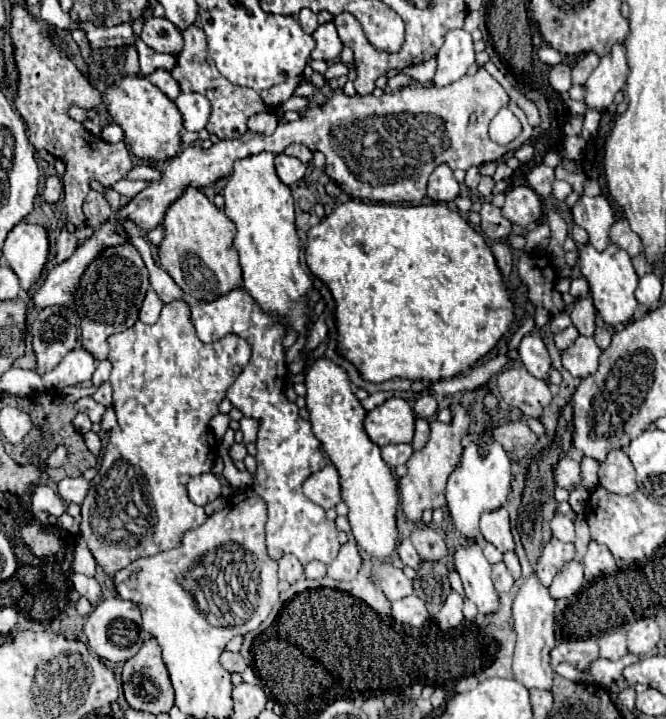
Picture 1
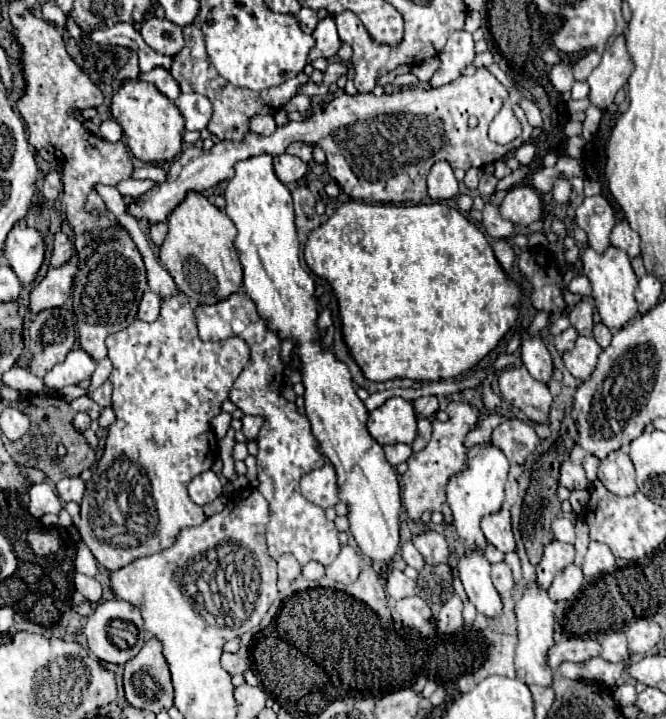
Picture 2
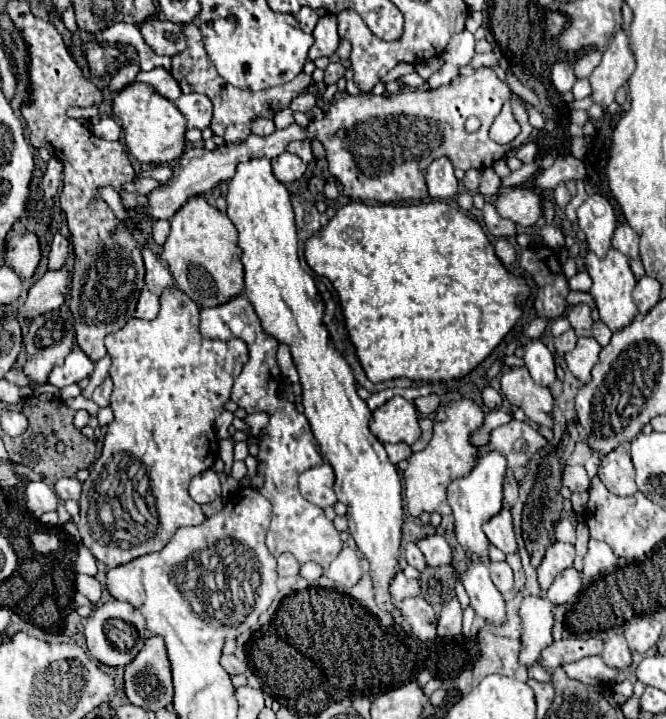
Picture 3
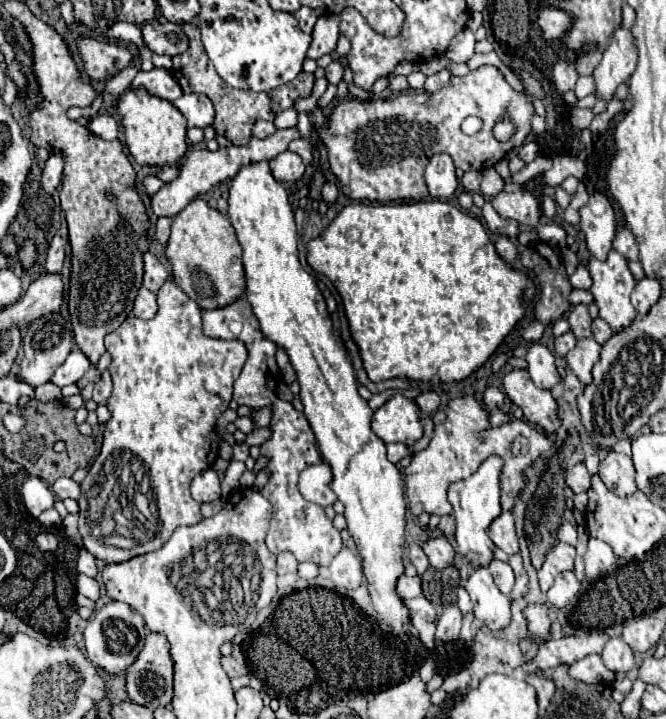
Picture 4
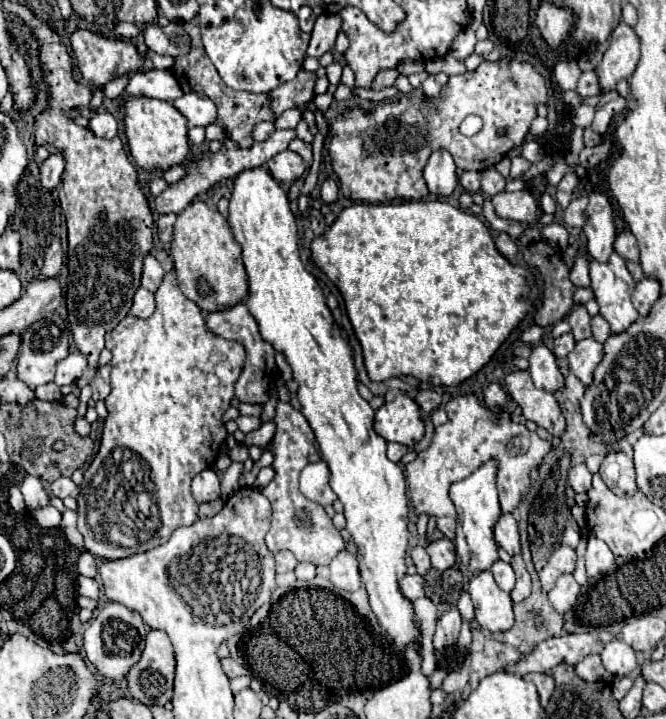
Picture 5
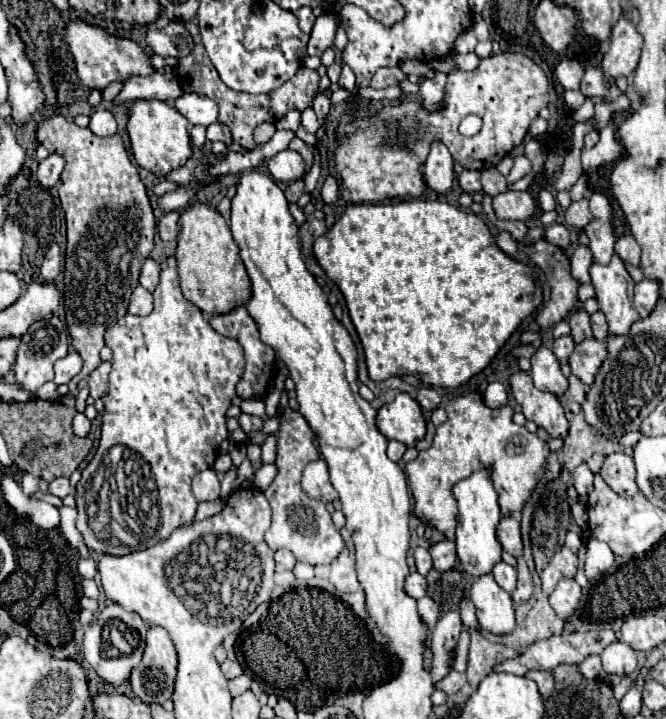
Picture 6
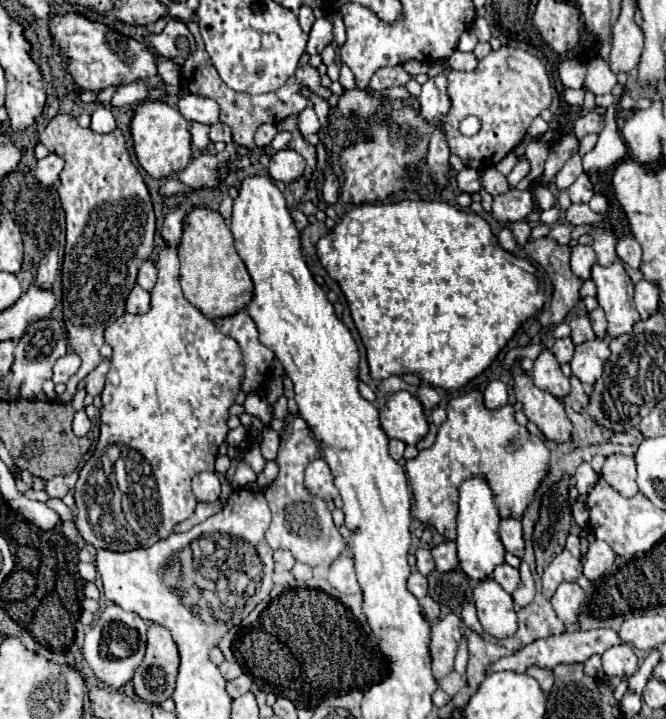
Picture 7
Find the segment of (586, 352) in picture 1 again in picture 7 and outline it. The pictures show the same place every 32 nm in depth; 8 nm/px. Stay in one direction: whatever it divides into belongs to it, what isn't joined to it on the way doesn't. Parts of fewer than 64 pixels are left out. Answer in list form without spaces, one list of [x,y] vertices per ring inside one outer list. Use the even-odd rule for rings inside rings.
[[[592,340],[576,346],[574,358],[570,362],[572,374],[578,376],[586,384],[594,384],[600,378],[600,372],[604,372],[604,364],[610,356],[610,348],[606,340]]]

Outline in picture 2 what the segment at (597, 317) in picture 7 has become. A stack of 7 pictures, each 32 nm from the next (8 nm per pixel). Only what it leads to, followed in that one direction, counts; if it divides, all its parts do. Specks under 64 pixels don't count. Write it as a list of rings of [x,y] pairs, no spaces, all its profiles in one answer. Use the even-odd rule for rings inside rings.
[[[594,324],[594,340],[596,340],[602,348],[606,348],[606,346],[610,344],[610,338],[612,338],[612,334],[610,334],[610,330],[608,330],[604,324]]]

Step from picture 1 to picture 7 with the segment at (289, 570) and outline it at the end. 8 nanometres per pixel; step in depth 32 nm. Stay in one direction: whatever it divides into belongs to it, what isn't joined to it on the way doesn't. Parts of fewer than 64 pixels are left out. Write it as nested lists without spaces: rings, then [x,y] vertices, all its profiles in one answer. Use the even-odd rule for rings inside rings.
[[[274,550],[274,562],[276,562],[276,570],[292,570],[294,566],[294,556],[288,550]]]

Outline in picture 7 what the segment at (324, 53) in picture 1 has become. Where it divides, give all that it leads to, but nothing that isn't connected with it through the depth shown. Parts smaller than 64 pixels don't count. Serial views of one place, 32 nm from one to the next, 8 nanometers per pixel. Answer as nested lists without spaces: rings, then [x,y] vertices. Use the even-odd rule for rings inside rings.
[[[318,18],[308,34],[308,44],[306,44],[306,52],[310,56],[320,54],[330,42],[332,42],[332,24],[326,18]]]

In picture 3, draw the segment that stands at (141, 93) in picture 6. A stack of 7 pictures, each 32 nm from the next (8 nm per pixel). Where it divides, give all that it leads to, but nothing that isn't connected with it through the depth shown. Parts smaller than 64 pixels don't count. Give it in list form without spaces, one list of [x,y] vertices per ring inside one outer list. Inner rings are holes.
[[[154,68],[150,72],[138,72],[136,82],[148,84],[156,94],[160,94],[168,100],[176,100],[182,94],[176,80],[172,80],[172,74],[164,68]]]

